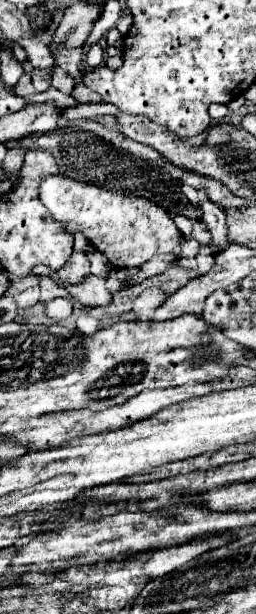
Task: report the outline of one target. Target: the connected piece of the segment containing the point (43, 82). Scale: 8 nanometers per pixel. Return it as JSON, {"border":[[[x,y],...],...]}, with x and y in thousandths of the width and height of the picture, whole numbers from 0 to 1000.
{"border":[[[133,114],[125,134],[133,134],[133,143],[141,143],[148,150],[164,150],[164,147],[180,147],[180,143],[195,140],[195,121],[180,121],[180,117],[164,117],[164,114]]]}

